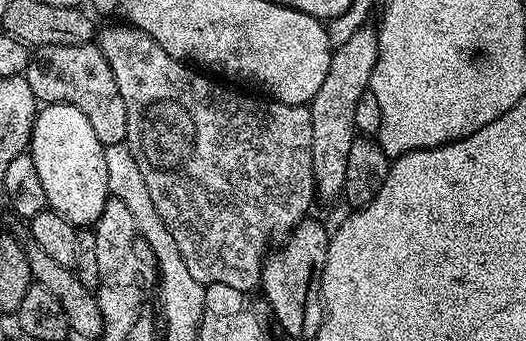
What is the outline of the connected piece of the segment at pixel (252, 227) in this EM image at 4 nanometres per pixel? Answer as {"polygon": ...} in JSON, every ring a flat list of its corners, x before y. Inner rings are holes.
{"polygon":[[108,23,98,33,98,44,102,55,106,55,106,63,110,63,110,71,114,71,114,83,118,83,118,91,122,95,122,103,126,103,126,143,130,147,138,169,146,179,146,187,150,190,150,199,154,199,154,207,166,223,170,235,174,235,174,243,178,243,178,251,182,255,186,268,199,285,226,283,237,288,245,295,251,294,260,284,260,276,264,270,264,259,269,252,271,241,280,243,291,234,292,230,309,216,308,208,314,202,316,184,312,178,312,160,310,159,310,143,312,142,312,111,308,105,287,105,281,101,261,99,249,95,220,79,213,79,207,72,193,67,191,64,171,57,146,31,134,29,127,23]]}

